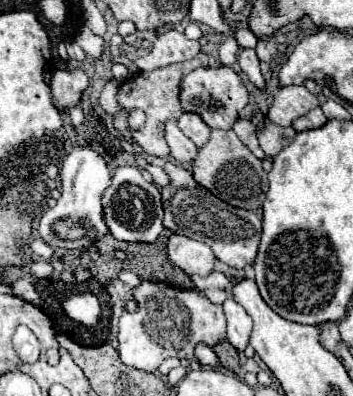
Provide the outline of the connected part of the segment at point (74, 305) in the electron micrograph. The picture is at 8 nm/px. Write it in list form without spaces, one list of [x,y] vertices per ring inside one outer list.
[[[72,294],[66,300],[62,300],[62,312],[76,320],[78,324],[92,328],[100,322],[102,316],[102,306],[98,296],[94,294]]]

